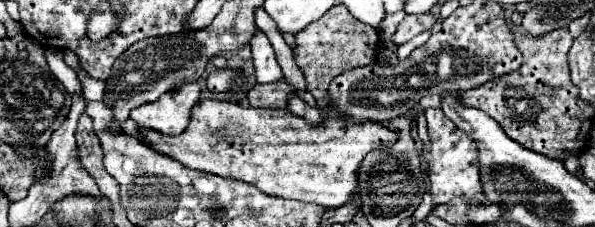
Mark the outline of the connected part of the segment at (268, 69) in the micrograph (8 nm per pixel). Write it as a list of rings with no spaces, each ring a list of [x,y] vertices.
[[[257,30],[249,44],[251,44],[251,50],[253,50],[253,64],[255,64],[257,82],[265,84],[265,82],[283,80],[283,72],[277,64],[277,58],[275,58],[275,52],[269,44],[269,38],[261,30]]]

